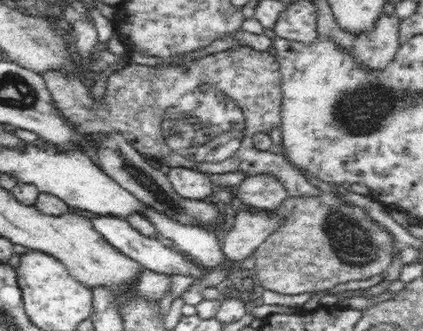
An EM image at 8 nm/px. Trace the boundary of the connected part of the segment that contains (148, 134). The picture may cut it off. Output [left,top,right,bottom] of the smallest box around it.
[41,46,318,197]

